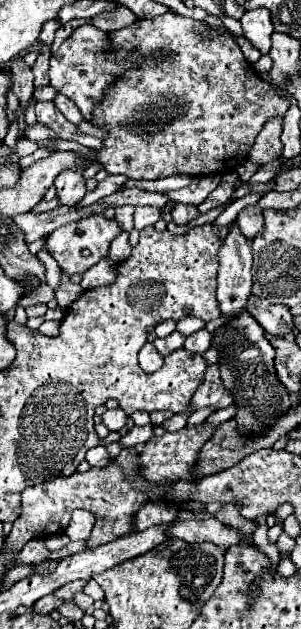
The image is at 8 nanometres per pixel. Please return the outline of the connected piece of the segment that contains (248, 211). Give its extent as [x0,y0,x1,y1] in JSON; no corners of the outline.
[235,205,263,239]

